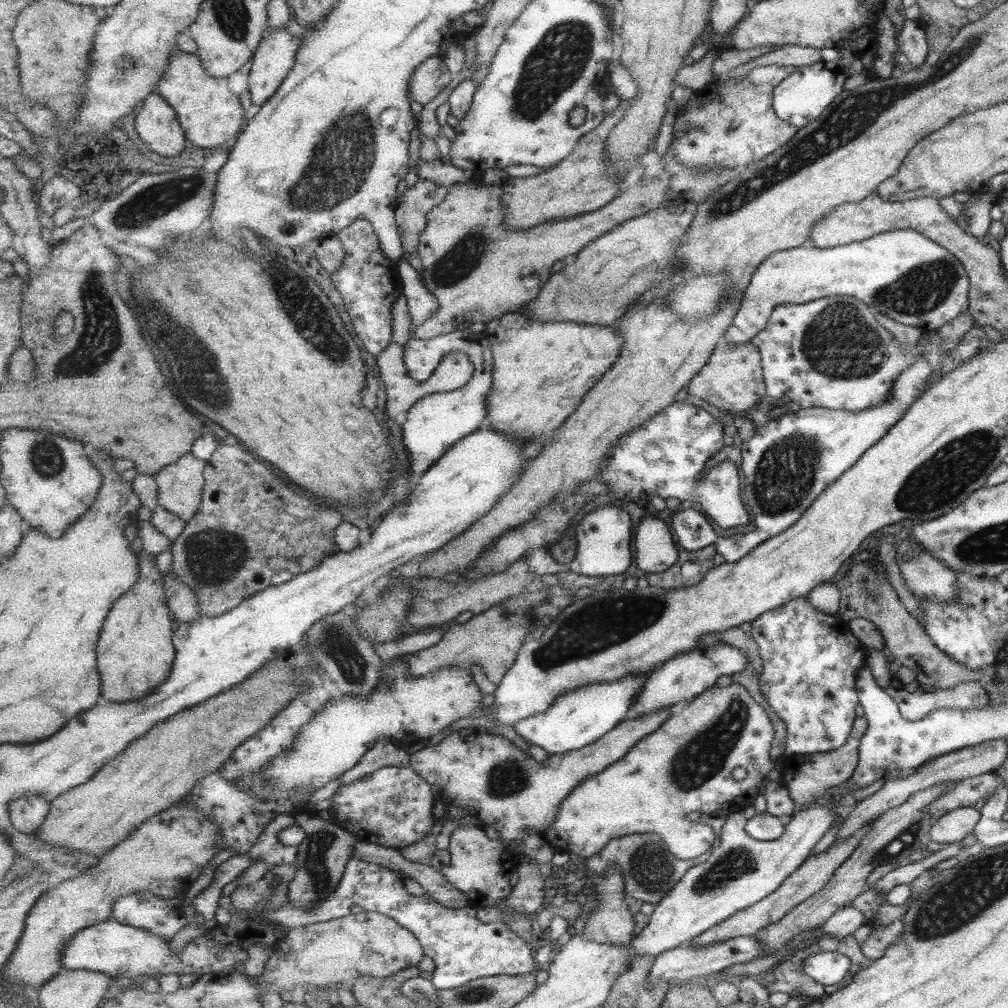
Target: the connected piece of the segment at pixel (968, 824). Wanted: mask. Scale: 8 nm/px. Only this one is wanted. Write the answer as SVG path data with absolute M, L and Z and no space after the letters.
M972 806L946 811L931 825L928 837L933 842L958 843L973 830L978 818L979 811Z

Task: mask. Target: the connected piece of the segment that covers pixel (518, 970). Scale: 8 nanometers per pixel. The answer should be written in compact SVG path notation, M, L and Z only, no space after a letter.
M356 855L349 860L345 875L341 878L341 883L337 887L337 891L317 905L313 905L311 909L303 911L299 907L286 905L279 909L273 909L267 912L267 920L264 922L280 922L290 928L298 926L307 926L316 922L327 922L334 919L343 919L351 915L351 906L353 904L361 906L364 910L371 911L372 913L380 913L387 917L399 921L405 928L414 932L415 937L419 939L421 947L427 956L430 956L435 961L437 969L434 972L432 981L438 990L447 990L449 988L457 988L465 986L472 980L481 978L483 976L497 976L497 975L519 975L529 974L536 972L535 959L533 951L527 946L526 940L510 928L506 922L485 922L479 920L478 906L470 905L461 909L455 909L441 905L435 901L431 896L413 896L406 890L404 884L404 877L399 873L391 871L386 866L375 864L374 862L367 861L359 858Z

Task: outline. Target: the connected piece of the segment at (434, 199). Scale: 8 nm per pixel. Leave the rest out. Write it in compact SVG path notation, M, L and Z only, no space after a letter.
M421 178L398 198L395 212L403 239L403 258L418 250L421 233L428 223L428 212L441 204L449 192L449 187L441 186L430 178Z

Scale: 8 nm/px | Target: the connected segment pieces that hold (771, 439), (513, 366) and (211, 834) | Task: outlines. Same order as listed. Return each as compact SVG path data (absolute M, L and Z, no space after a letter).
M926 331L917 342L920 346L920 354L892 383L893 397L880 405L864 409L863 411L835 411L829 408L810 407L800 409L796 412L784 413L777 416L773 421L767 422L765 427L755 428L753 436L747 442L741 442L741 474L743 474L743 495L741 496L744 506L748 506L754 516L755 528L745 534L733 534L728 538L721 538L712 531L712 523L700 510L685 509L673 515L670 526L673 527L675 535L679 539L681 547L689 551L697 551L700 548L712 545L723 557L725 563L737 562L759 544L766 542L769 538L779 535L783 530L790 528L800 518L802 512L811 504L811 501L828 485L859 459L870 446L879 441L883 434L901 419L905 410L930 386L931 367L922 356Z
M507 313L486 324L494 352L494 386L487 397L487 426L520 441L541 442L541 436L553 432L581 404L583 396L618 362L625 338L607 325L575 322L534 321L523 313Z
M187 800L145 820L121 844L100 857L96 867L89 869L89 872L85 872L83 876L63 881L55 889L41 895L27 917L26 930L21 936L18 950L14 952L4 972L5 978L13 983L13 990L18 992L20 983L41 988L49 979L64 970L61 962L63 949L67 948L67 944L71 944L73 936L77 936L85 927L95 926L111 919L113 905L121 899L121 896L131 895L137 891L149 891L173 901L183 896L201 878L205 866L213 860L213 856L221 852L222 848L218 847L218 844L222 840L224 836L219 825L193 803L187 804Z

